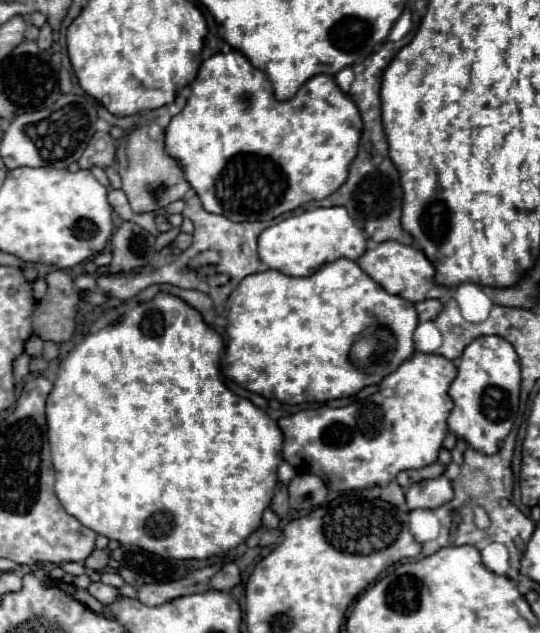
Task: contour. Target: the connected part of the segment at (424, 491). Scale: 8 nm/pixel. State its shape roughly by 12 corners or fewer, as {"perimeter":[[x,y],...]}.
{"perimeter":[[445,475],[413,483],[409,509],[435,509],[453,499]]}

